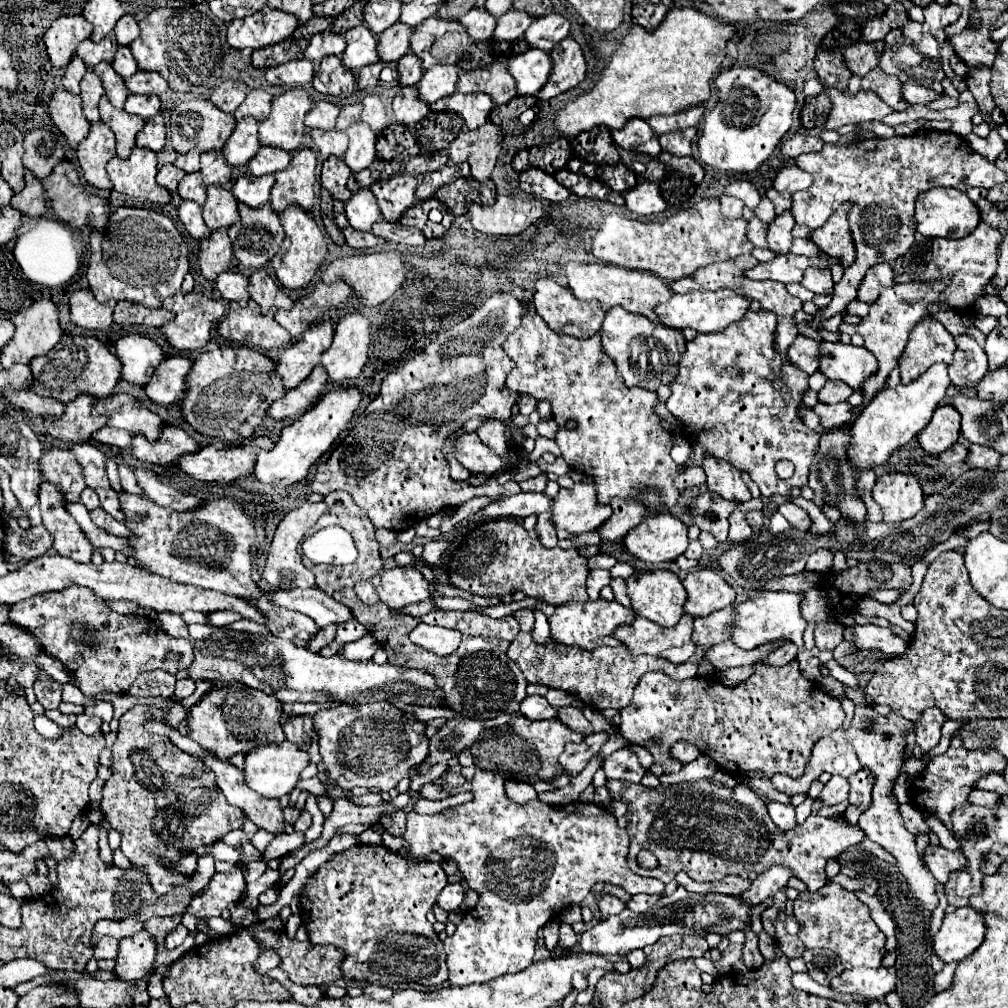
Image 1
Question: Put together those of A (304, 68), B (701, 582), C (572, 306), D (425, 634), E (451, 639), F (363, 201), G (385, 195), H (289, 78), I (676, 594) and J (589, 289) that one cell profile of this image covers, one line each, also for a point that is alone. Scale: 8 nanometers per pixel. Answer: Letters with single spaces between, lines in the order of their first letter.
A H
B
C
D E
F
G
I
J

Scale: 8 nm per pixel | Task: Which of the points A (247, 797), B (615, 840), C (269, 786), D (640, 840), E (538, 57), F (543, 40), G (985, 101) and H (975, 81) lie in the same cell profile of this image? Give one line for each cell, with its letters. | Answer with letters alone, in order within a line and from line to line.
A
B
C
D
E
F
G H

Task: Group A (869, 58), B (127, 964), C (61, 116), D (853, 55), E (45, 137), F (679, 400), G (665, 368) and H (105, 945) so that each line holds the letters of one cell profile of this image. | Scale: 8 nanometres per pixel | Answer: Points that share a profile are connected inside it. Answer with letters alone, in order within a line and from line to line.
A D
B
C
E
F
G
H

